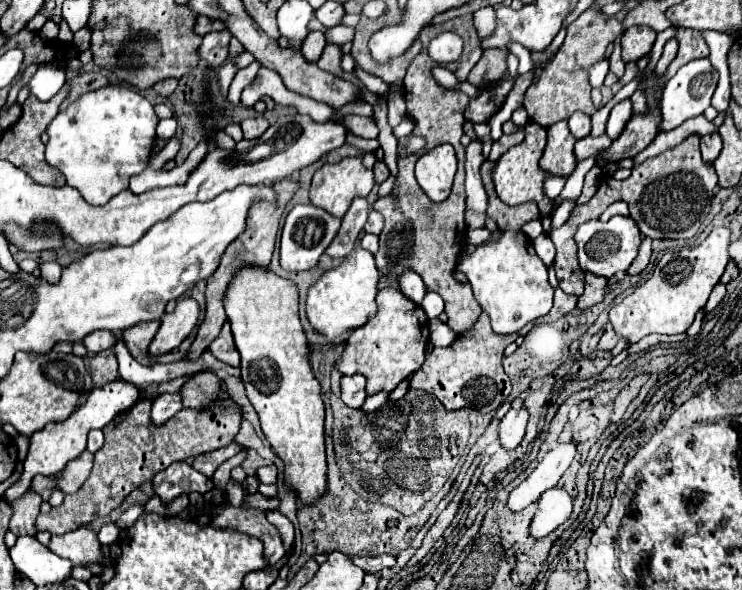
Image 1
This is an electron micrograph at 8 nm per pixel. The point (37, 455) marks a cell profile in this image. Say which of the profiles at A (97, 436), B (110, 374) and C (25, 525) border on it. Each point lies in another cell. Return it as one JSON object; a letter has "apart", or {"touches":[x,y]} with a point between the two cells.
{"A":{"touches":[87,436]},"B":{"touches":[107,383]},"C":{"touches":[18,497]}}

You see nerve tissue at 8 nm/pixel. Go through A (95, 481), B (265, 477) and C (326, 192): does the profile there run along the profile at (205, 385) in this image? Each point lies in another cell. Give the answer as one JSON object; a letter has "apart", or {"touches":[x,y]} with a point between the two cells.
{"A":{"touches":[205,409]},"B":"apart","C":"apart"}

